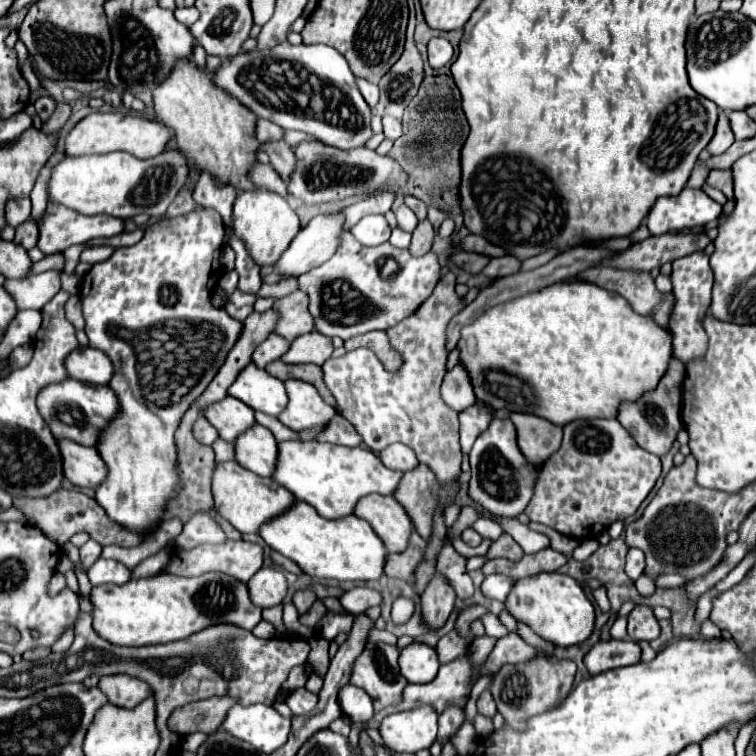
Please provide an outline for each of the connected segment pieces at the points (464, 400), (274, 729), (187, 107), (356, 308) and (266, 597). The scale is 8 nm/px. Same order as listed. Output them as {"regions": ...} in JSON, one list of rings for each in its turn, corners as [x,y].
{"regions":[[[[456,365],[450,373],[446,373],[440,395],[442,395],[442,401],[454,411],[464,411],[476,401],[470,379],[466,377],[466,371],[460,369],[460,365]]],[[[234,705],[228,711],[222,729],[270,755],[286,743],[290,733],[290,719],[282,717],[274,707],[268,705]]],[[[192,57],[178,59],[166,81],[152,91],[152,97],[156,115],[174,131],[178,149],[196,161],[198,171],[214,171],[214,177],[240,189],[254,187],[248,181],[248,171],[256,161],[256,149],[260,145],[254,137],[256,117],[228,91],[218,89],[208,69],[200,69]]],[[[342,233],[336,253],[322,263],[320,267],[310,269],[306,275],[298,277],[298,287],[310,299],[308,311],[314,317],[314,329],[326,337],[350,339],[364,335],[374,329],[388,329],[398,321],[410,317],[434,291],[440,277],[440,257],[434,251],[428,251],[420,257],[412,255],[410,249],[398,249],[392,243],[382,243],[376,247],[360,245],[352,233]]],[[[262,567],[250,581],[250,599],[258,607],[274,607],[280,605],[288,591],[288,581],[282,569]]]]}

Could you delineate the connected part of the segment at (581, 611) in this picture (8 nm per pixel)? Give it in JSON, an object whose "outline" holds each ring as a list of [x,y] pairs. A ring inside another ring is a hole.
{"outline":[[[556,571],[518,579],[518,585],[514,585],[514,593],[510,593],[510,599],[506,599],[506,609],[516,617],[516,621],[526,623],[542,639],[558,647],[584,643],[594,631],[594,605],[586,597],[582,585],[570,575],[562,575]]]}

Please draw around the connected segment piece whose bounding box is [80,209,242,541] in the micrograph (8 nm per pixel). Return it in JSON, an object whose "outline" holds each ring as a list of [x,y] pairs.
{"outline":[[[196,209],[180,217],[162,219],[146,229],[140,243],[120,247],[110,259],[92,265],[82,283],[80,301],[90,347],[104,351],[114,367],[122,369],[122,375],[110,381],[110,387],[122,401],[122,417],[110,425],[106,441],[98,445],[100,457],[110,469],[110,477],[97,487],[95,499],[114,523],[134,531],[142,541],[160,527],[170,501],[174,501],[182,489],[178,447],[174,441],[180,419],[214,379],[242,329],[240,321],[234,321],[224,309],[214,311],[210,303],[210,295],[222,277],[220,255],[224,237],[226,229],[222,217],[212,209]]]}

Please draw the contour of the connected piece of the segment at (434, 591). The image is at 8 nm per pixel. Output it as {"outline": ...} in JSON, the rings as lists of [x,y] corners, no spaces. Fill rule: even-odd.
{"outline":[[[440,573],[434,575],[426,591],[420,595],[424,627],[430,631],[438,631],[440,627],[444,627],[446,619],[454,609],[454,599],[456,599],[456,593],[450,587],[450,583]]]}

